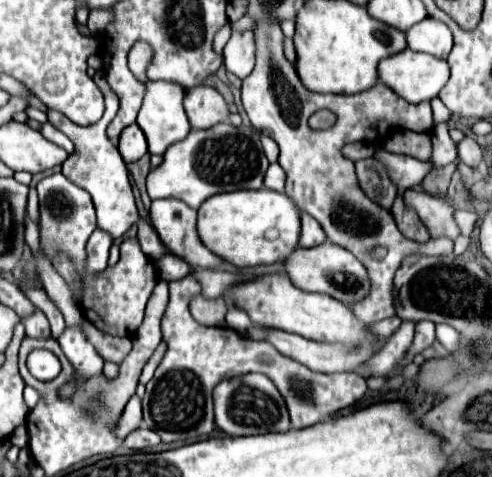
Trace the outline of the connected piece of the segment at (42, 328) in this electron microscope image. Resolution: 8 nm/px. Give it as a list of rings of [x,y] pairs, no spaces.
[[[34,309],[32,315],[22,317],[20,323],[26,327],[26,335],[28,337],[50,337],[50,327],[48,327],[48,319],[40,309]]]

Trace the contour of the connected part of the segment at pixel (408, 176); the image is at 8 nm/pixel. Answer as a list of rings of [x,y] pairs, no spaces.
[[[378,149],[374,157],[380,159],[388,167],[390,179],[398,185],[398,195],[402,195],[412,185],[420,183],[434,169],[434,165],[430,161],[418,161],[414,157],[394,155],[384,149]]]

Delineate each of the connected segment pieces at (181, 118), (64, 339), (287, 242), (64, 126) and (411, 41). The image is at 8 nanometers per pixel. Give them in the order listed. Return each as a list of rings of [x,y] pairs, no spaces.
[[[148,81],[146,83],[144,103],[138,113],[138,125],[146,135],[150,155],[162,155],[172,143],[184,139],[190,133],[190,121],[182,107],[182,97],[184,97],[184,87],[178,83],[172,83],[172,81]]]
[[[80,325],[66,327],[64,333],[58,339],[64,355],[70,359],[70,363],[76,369],[76,375],[80,377],[90,377],[102,371],[104,359],[98,355],[94,345],[86,339],[84,331]]]
[[[266,187],[258,191],[232,191],[220,193],[204,201],[198,209],[198,233],[204,245],[228,263],[236,267],[272,265],[286,261],[298,247],[302,229],[302,211],[286,193],[270,191]]]
[[[98,71],[94,75],[96,85],[100,87],[100,91],[104,93],[104,99],[106,99],[106,111],[98,123],[94,123],[90,127],[78,127],[54,111],[48,111],[48,121],[54,127],[58,127],[62,133],[66,133],[74,141],[74,147],[76,147],[74,153],[62,164],[62,174],[74,185],[86,189],[92,195],[96,215],[98,215],[98,227],[102,231],[106,231],[108,235],[112,235],[114,239],[118,239],[132,227],[132,223],[138,221],[138,215],[136,215],[136,203],[134,203],[134,193],[132,193],[132,183],[130,183],[130,173],[126,169],[126,163],[124,163],[122,155],[118,153],[118,149],[106,137],[106,127],[116,117],[116,113],[120,109],[120,99],[116,99],[116,95],[112,93],[112,89],[108,87],[104,77],[106,77],[104,71]]]
[[[426,17],[416,27],[406,31],[408,47],[412,51],[430,53],[434,57],[446,59],[452,49],[452,31],[442,21]]]

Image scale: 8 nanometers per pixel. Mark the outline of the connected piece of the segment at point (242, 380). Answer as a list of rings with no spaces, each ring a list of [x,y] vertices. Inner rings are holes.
[[[246,373],[240,377],[224,379],[214,387],[214,413],[216,427],[228,435],[260,435],[272,431],[288,431],[290,417],[282,393],[262,373]]]

